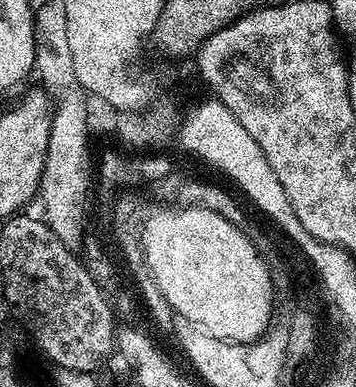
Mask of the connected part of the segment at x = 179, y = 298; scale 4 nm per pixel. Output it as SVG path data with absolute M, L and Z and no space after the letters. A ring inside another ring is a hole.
M196 205L192 206L156 206L156 211L151 211L147 215L147 220L141 223L143 233L144 251L143 255L147 262L147 270L151 272L152 278L155 279L157 288L164 295L165 301L169 303L174 314L181 320L188 319L191 323L196 323L199 327L207 330L206 334L212 339L226 339L233 343L253 343L256 339L262 339L263 335L271 326L271 309L275 301L275 290L272 287L271 275L268 266L263 262L263 257L259 255L258 249L251 243L249 237L239 227L235 227L224 217L215 212L211 212L205 207Z

